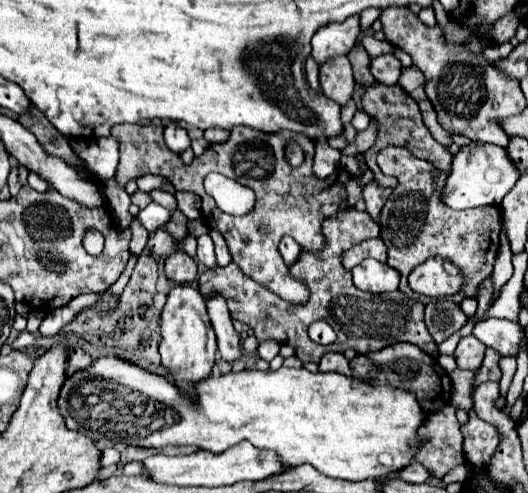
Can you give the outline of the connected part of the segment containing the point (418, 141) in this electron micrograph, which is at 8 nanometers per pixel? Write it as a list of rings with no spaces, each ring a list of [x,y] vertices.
[[[375,83],[371,87],[365,89],[365,95],[363,95],[363,109],[365,113],[369,113],[371,117],[375,115],[375,119],[379,121],[379,137],[377,137],[377,143],[375,147],[371,147],[367,153],[365,153],[365,161],[367,161],[367,167],[373,171],[373,175],[377,177],[377,183],[383,185],[383,187],[395,187],[395,177],[389,177],[389,175],[383,175],[381,169],[377,167],[377,153],[379,149],[387,147],[387,145],[399,145],[399,147],[407,147],[415,157],[421,157],[421,159],[427,159],[431,161],[437,169],[441,171],[451,171],[451,153],[441,145],[437,143],[429,129],[425,129],[423,121],[421,121],[421,113],[419,113],[419,107],[417,103],[399,87],[399,85],[383,85],[383,83]]]

